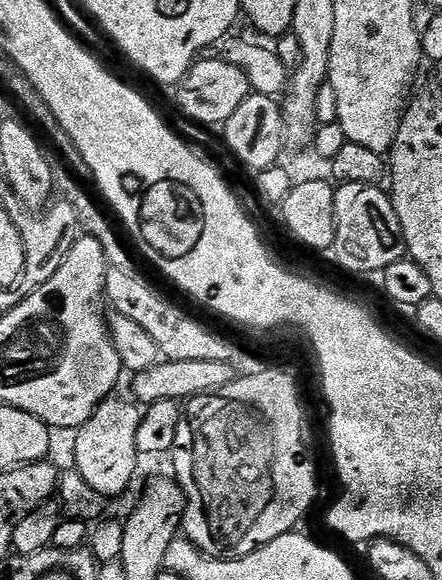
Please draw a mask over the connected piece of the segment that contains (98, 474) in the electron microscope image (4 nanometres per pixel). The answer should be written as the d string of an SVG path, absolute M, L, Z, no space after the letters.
M116 399L103 400L95 414L75 433L75 471L80 472L82 478L86 478L86 482L90 482L90 486L105 498L122 495L136 476L138 426L144 417L141 405L135 399Z

